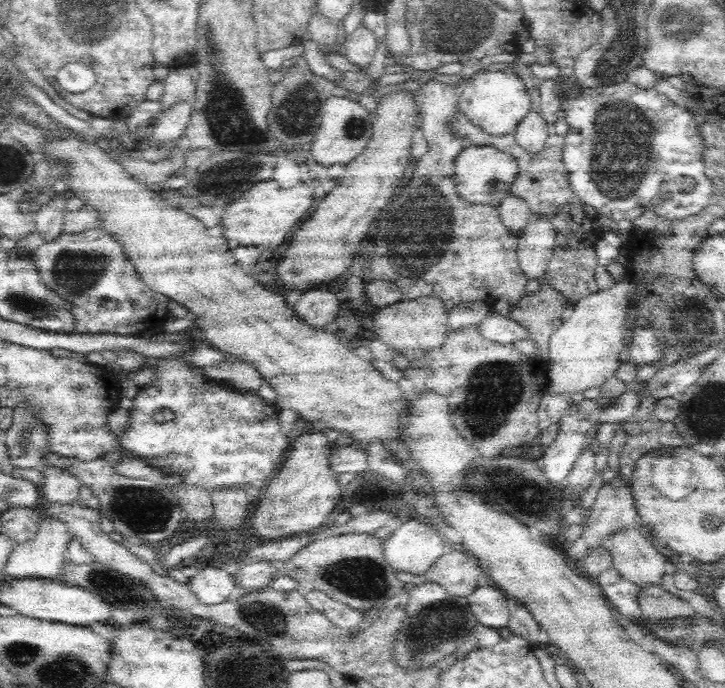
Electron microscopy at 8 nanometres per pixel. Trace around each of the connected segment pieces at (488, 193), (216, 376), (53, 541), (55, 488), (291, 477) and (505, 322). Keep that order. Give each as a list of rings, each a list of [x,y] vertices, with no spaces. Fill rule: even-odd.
[[[467,147],[456,156],[452,181],[456,194],[468,204],[485,204],[497,208],[500,202],[511,194],[511,187],[516,180],[517,164],[515,160],[494,147]]]
[[[225,358],[223,363],[204,367],[204,375],[214,381],[223,380],[232,389],[242,393],[257,391],[264,379],[252,364],[236,358]]]
[[[53,516],[42,517],[38,532],[32,540],[26,540],[15,546],[2,569],[7,580],[34,578],[42,580],[57,580],[61,578],[61,568],[66,558],[67,544],[70,542],[67,526]]]
[[[45,465],[40,469],[45,472],[45,483],[40,487],[43,505],[68,504],[79,498],[81,484],[71,472],[65,468]]]
[[[324,430],[316,431],[316,433],[308,433],[296,437],[294,446],[290,448],[288,458],[285,458],[281,468],[274,472],[274,476],[270,478],[270,483],[264,490],[260,490],[256,508],[250,518],[250,528],[252,534],[256,534],[258,538],[282,539],[284,537],[292,537],[298,532],[308,532],[314,530],[318,526],[322,526],[328,518],[328,514],[332,514],[332,510],[336,508],[336,504],[342,498],[342,487],[340,486],[341,477],[353,476],[350,472],[362,472],[366,470],[366,450],[356,448],[356,446],[337,447],[333,446],[324,435]]]
[[[496,312],[488,315],[478,326],[477,332],[482,338],[498,344],[513,344],[527,340],[528,331],[514,319],[504,317]]]

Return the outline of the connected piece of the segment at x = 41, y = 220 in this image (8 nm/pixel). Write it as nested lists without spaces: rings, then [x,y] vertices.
[[[66,193],[57,194],[47,205],[42,205],[34,213],[34,221],[38,234],[44,242],[54,242],[62,233],[62,223],[66,214]]]

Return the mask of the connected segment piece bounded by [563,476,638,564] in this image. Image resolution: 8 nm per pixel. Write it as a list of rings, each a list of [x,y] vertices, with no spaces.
[[[616,476],[609,483],[604,484],[597,493],[593,507],[587,512],[585,521],[586,524],[581,525],[579,537],[566,545],[563,552],[571,564],[584,560],[588,556],[588,550],[600,548],[600,544],[612,536],[616,530],[632,529],[638,526],[638,514],[630,490],[629,478]]]

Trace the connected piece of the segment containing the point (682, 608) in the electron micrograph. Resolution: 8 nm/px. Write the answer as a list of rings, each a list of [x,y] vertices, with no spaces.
[[[662,586],[638,587],[638,590],[642,615],[650,624],[698,616],[690,604],[672,595]]]

